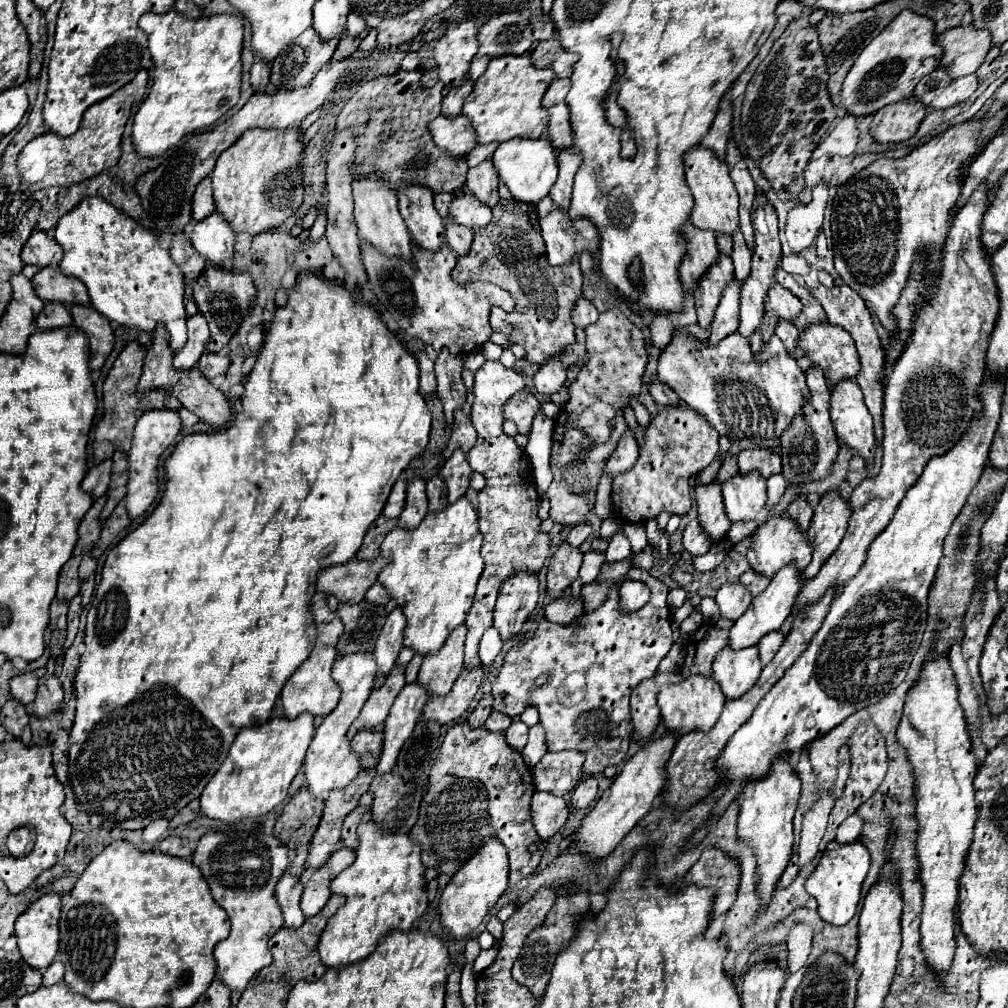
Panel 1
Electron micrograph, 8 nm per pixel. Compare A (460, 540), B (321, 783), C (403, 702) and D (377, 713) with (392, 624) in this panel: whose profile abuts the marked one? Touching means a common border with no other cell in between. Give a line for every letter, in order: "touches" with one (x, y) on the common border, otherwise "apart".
A: touches (405, 622)
B: touches (376, 669)
C: apart
D: touches (386, 677)

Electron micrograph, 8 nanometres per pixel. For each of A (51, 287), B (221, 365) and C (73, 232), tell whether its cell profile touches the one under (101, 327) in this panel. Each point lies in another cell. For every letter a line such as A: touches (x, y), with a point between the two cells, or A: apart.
A: touches (80, 304)
B: apart
C: touches (100, 312)

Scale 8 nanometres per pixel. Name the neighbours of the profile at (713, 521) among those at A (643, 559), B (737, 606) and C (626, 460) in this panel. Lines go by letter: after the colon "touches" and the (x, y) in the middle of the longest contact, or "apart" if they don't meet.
A: apart
B: apart
C: apart

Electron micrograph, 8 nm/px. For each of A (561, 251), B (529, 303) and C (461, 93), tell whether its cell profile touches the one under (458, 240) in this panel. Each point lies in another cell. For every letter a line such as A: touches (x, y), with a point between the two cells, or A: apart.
A: apart
B: touches (470, 246)
C: apart

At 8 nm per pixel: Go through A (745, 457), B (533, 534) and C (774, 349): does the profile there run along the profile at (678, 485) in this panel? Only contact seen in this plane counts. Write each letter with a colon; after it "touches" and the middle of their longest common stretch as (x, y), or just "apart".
A: apart
B: apart
C: touches (704, 419)

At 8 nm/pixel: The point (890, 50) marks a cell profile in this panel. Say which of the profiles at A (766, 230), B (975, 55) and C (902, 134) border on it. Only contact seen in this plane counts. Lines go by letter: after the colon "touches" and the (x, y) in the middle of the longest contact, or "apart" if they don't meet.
A: apart
B: touches (940, 47)
C: touches (893, 103)

